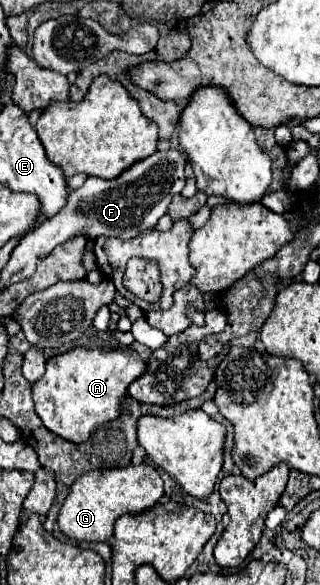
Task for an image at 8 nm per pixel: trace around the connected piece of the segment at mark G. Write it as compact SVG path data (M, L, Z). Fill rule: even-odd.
M150 464L86 472L70 486L70 492L58 514L58 524L60 530L72 540L106 542L114 534L116 518L148 510L162 498L162 494L164 494L164 482L158 470Z

